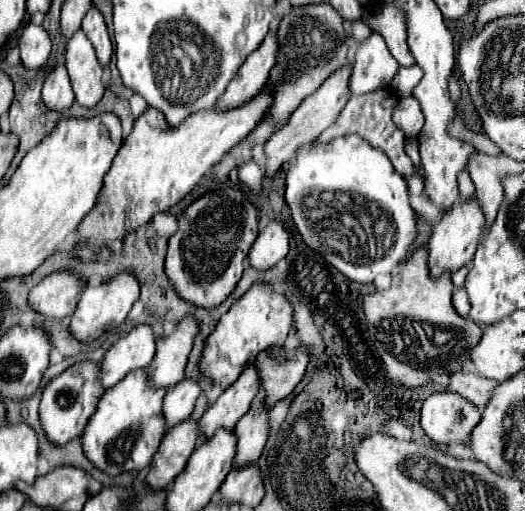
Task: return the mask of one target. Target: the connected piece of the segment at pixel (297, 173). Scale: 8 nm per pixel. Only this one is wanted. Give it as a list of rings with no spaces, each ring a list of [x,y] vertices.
[[[346,135],[330,143],[310,143],[300,147],[294,163],[290,163],[286,169],[284,197],[304,243],[314,251],[320,251],[328,263],[356,283],[372,283],[376,275],[392,273],[404,261],[416,237],[416,215],[408,201],[404,175],[396,173],[388,157],[370,147],[370,143],[358,135]]]

